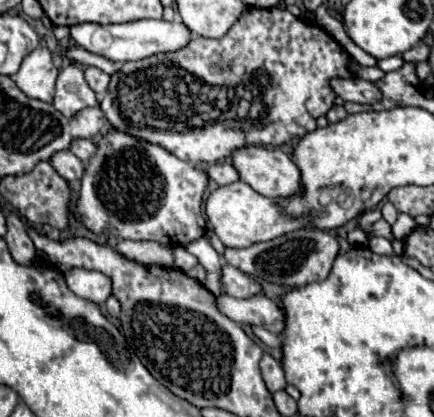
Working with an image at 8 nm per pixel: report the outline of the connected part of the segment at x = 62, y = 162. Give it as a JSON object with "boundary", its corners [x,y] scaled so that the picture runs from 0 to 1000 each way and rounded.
{"boundary":[[[138,362],[138,367],[120,372],[115,391],[157,434],[189,429],[189,420],[194,420],[194,391],[175,372],[166,372],[166,362]]]}

